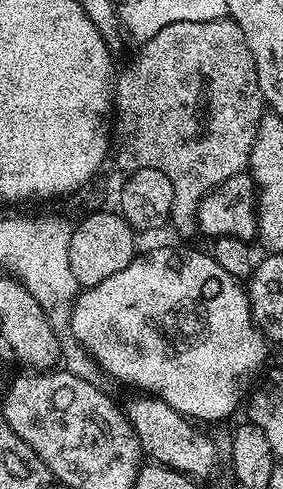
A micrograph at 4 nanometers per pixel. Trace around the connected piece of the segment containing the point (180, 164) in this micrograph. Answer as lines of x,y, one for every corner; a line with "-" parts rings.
229,17
214,19
213,21
173,21
173,25
165,25
161,33
153,33
153,37
142,40
139,52
135,60
127,68
118,72
115,80
115,105
113,108
113,130
109,144
109,155
124,173
132,173
137,170
155,169
165,173
173,185
173,205
170,217
170,226
175,226
179,235
196,234
197,220
199,218
199,206
203,199
213,188
229,181
229,177
242,175
248,170
253,153
253,141
257,141
257,129
261,125
265,114
263,94
257,81
257,69
253,61
253,53
247,44
247,38
239,24
233,22

